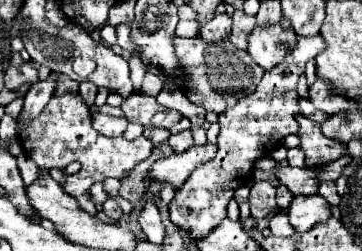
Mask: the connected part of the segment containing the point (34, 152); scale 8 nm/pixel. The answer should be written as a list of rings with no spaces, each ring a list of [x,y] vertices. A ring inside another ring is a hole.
[[[59,75],[55,93],[65,93],[65,95],[53,95],[53,99],[43,109],[43,113],[37,119],[33,119],[31,123],[27,123],[27,127],[23,129],[19,139],[25,149],[23,153],[29,159],[33,159],[39,167],[45,167],[48,170],[51,167],[65,169],[69,163],[79,161],[81,169],[75,175],[67,175],[63,191],[67,191],[67,195],[71,195],[79,203],[79,207],[83,207],[83,211],[87,211],[89,215],[97,215],[95,205],[89,197],[89,187],[107,177],[121,179],[123,175],[127,175],[137,163],[145,161],[151,155],[153,143],[149,139],[145,139],[143,135],[133,141],[127,141],[123,137],[111,139],[111,137],[103,137],[101,133],[97,133],[91,127],[91,111],[81,101],[77,87],[79,87],[79,83],[75,83],[73,79]]]

